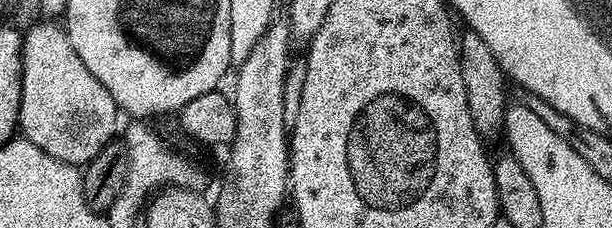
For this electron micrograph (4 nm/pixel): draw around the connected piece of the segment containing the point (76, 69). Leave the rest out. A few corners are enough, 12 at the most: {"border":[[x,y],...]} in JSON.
{"border":[[55,21],[23,41],[18,130],[85,165],[121,112]]}

